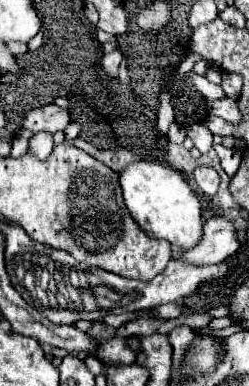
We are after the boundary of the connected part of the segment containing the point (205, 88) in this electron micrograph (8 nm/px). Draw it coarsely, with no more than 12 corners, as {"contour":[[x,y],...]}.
{"contour":[[196,72],[188,74],[208,100],[226,98],[224,90]]}

